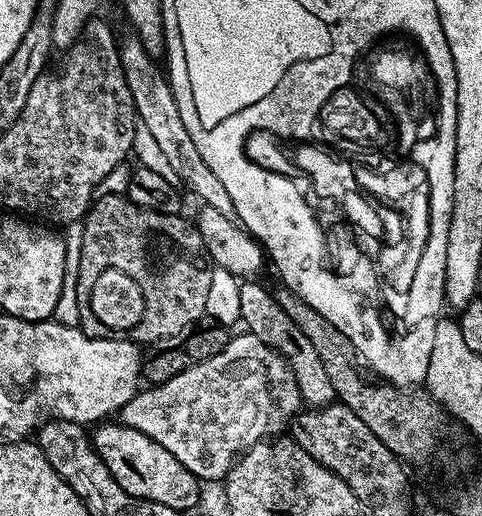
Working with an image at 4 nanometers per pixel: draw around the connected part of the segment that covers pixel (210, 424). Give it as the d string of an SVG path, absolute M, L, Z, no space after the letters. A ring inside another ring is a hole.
M241 333L229 338L222 353L214 353L214 357L187 367L164 383L137 390L134 398L120 408L118 419L127 427L138 429L146 437L158 441L162 449L170 449L170 453L174 453L174 457L178 457L178 461L182 461L182 465L186 465L186 469L190 469L190 473L194 473L197 479L220 481L248 448L269 437L279 436L283 432L280 430L283 427L285 430L291 424L293 415L301 407L298 381L294 381L294 373L286 360L258 336Z

